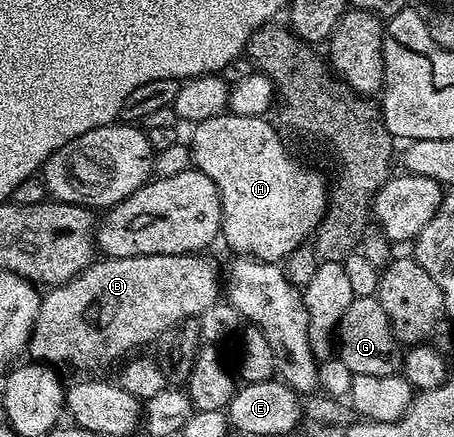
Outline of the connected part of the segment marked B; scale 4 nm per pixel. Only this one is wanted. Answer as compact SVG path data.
M192 253L189 255L138 255L137 257L117 257L108 259L99 257L92 261L79 275L74 276L65 284L52 286L39 301L39 312L35 318L35 324L31 330L31 339L27 343L26 354L32 360L45 363L48 365L60 365L59 363L68 363L71 367L80 367L83 373L95 373L98 367L105 367L114 359L122 360L134 347L143 347L154 344L155 338L165 329L169 329L174 323L179 323L183 319L194 319L209 305L220 302L221 299L221 271L215 268L215 263L203 253Z

